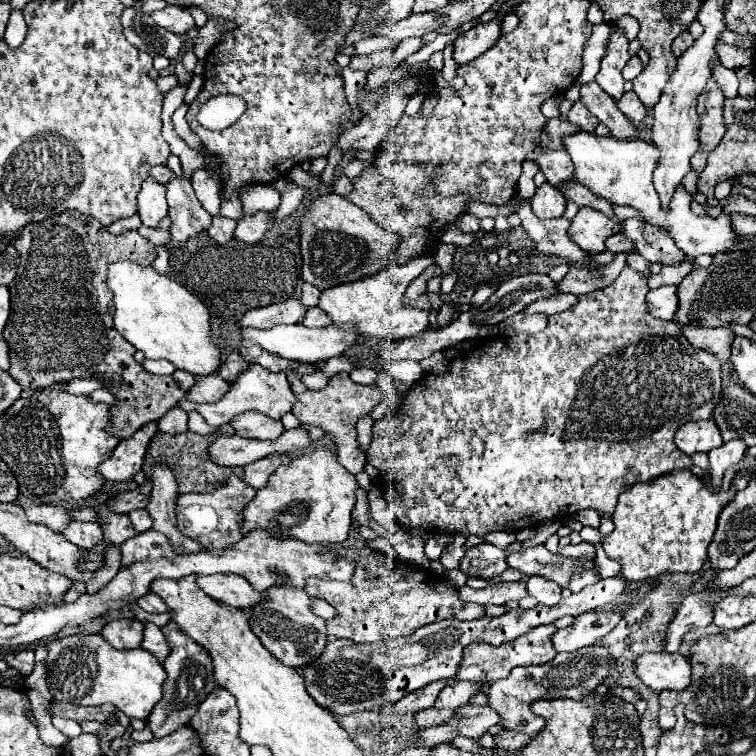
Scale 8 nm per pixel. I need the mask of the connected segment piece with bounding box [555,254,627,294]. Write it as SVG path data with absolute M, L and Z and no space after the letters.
M617 254L611 264L605 264L601 270L595 270L595 272L571 268L569 274L559 284L555 284L557 286L557 292L585 294L585 292L593 292L593 290L605 288L625 268L625 258L627 258L627 254Z

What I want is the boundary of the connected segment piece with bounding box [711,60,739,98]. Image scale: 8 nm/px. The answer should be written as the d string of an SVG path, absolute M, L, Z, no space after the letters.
M715 60L715 62L711 62L711 72L713 72L715 82L723 90L723 94L727 98L735 98L737 96L737 84L739 84L737 76L735 76L735 70L729 70L729 68L721 66L719 60Z

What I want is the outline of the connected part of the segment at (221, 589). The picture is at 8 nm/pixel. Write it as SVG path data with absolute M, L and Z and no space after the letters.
M215 574L215 576L197 576L199 588L211 596L213 600L225 602L233 608L253 608L259 602L265 602L267 596L263 592L255 592L251 584L237 574Z

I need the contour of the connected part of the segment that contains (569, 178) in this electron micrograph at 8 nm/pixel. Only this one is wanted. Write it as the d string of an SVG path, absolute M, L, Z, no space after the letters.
M565 150L557 152L537 152L535 162L541 172L545 174L547 182L558 187L567 182L573 182L573 168L571 168L571 158L567 156Z

